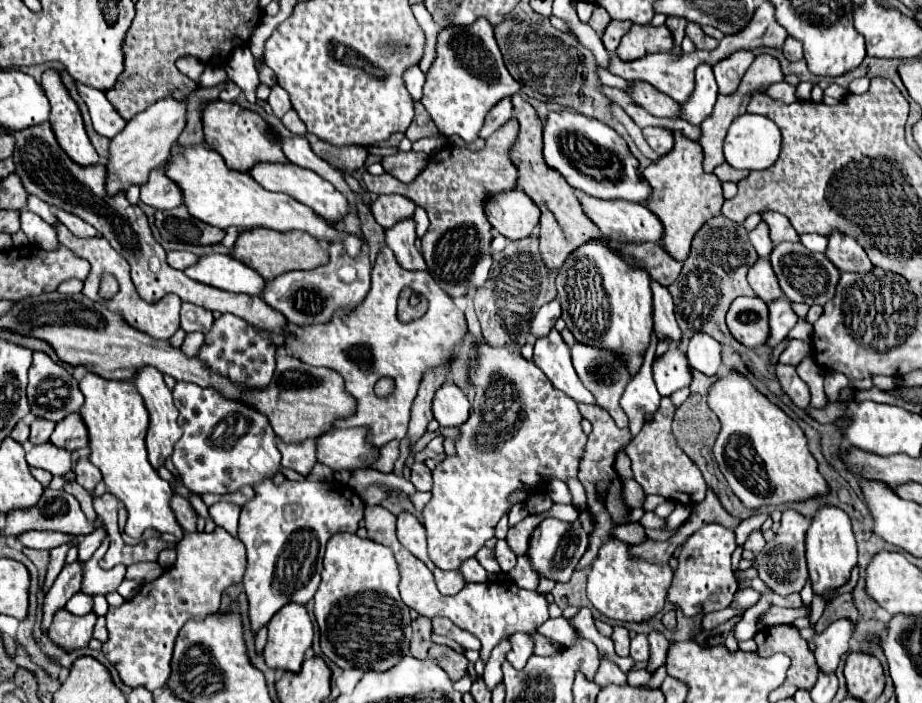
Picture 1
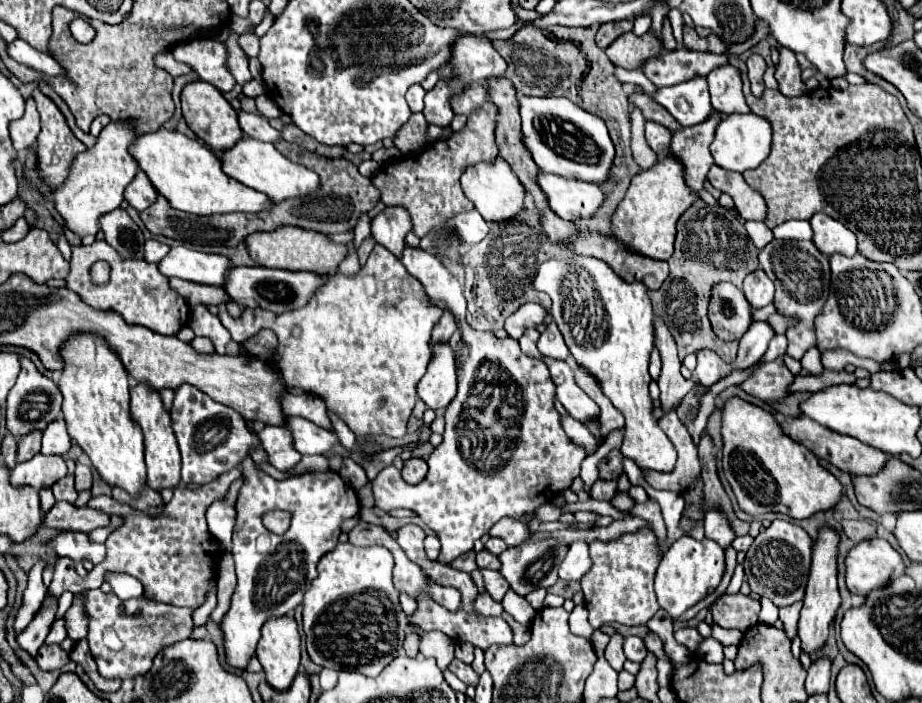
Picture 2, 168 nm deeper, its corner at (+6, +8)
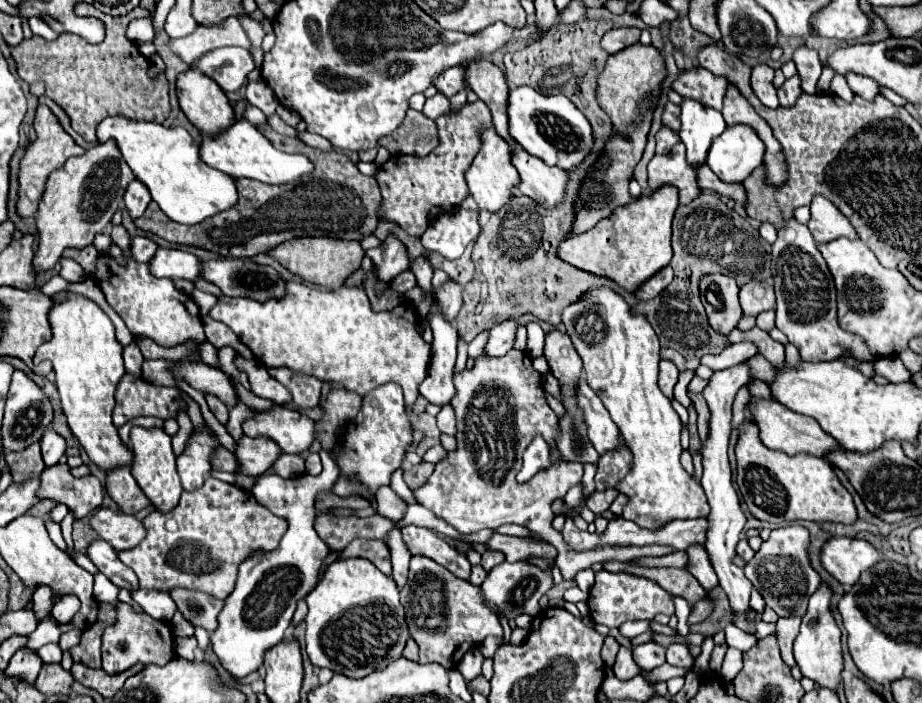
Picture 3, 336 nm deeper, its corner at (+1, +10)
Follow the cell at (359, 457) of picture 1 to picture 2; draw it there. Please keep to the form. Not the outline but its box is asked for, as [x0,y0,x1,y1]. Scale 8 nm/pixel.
[286,416,338,454]

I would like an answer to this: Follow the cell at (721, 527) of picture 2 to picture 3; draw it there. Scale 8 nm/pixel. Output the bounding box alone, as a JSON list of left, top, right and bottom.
[701,364,757,634]

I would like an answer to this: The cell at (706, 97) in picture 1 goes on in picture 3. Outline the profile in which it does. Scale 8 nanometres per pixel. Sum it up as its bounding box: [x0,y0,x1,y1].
[679,98,727,168]

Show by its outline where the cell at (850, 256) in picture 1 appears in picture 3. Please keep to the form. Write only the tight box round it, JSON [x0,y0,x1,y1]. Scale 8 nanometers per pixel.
[807,194,857,244]

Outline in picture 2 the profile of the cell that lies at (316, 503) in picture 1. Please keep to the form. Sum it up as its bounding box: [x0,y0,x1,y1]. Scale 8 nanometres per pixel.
[220,458,360,668]

